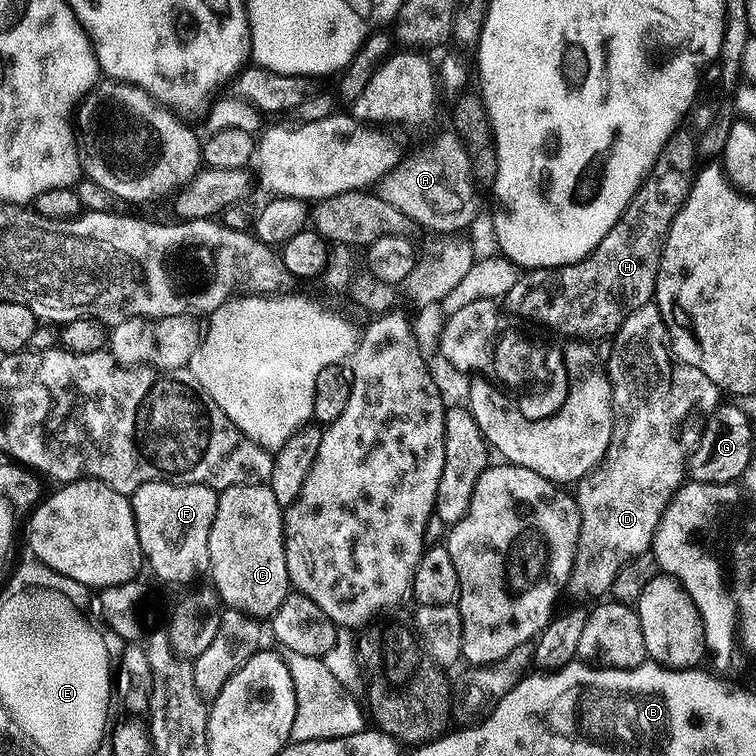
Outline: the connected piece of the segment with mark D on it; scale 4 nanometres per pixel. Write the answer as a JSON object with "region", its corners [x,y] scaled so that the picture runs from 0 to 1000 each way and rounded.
{"region":[[[865,399],[840,407],[810,450],[810,467],[802,479],[810,501],[810,578],[794,612],[759,646],[762,668],[767,672],[767,710],[757,762],[751,766],[753,784],[778,782],[786,788],[798,783],[800,787],[823,747],[861,726],[881,669],[906,639],[910,610],[926,585],[934,552],[954,533],[955,515],[929,489],[896,476],[888,459],[884,433]]]}

